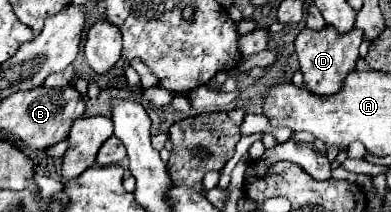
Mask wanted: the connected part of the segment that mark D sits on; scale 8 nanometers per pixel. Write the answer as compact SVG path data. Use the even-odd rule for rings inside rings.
M329 26L327 30L321 30L321 32L313 32L309 28L299 32L299 36L295 38L295 50L299 56L299 64L301 64L307 90L317 96L337 94L343 88L345 76L353 72L357 66L361 40L363 40L363 34L359 34L357 28L351 34L343 34L343 38L339 38L339 34L335 34L335 30L331 30Z

